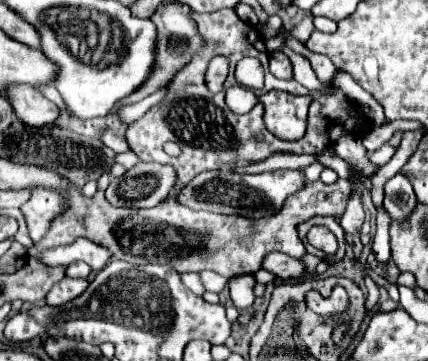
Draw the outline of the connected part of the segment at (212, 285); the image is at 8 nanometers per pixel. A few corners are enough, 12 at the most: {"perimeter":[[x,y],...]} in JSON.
{"perimeter":[[200,271],[206,291],[220,293],[228,281],[210,271]]}

